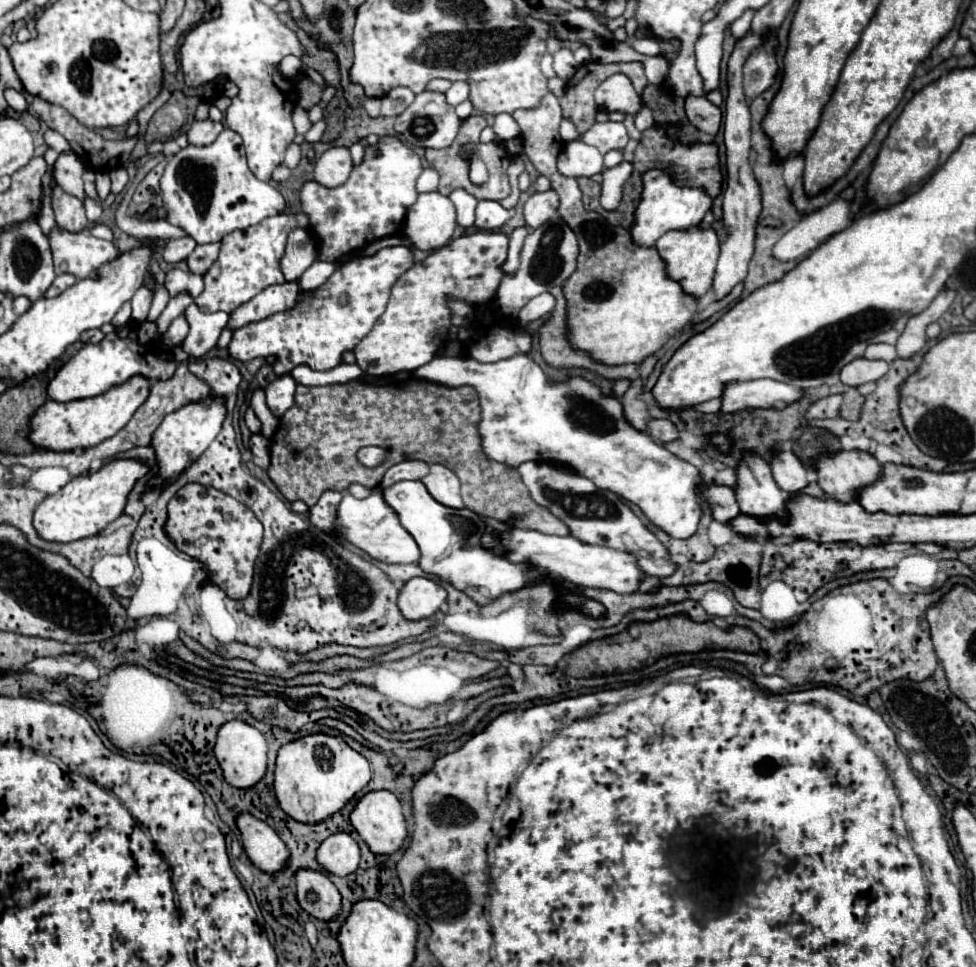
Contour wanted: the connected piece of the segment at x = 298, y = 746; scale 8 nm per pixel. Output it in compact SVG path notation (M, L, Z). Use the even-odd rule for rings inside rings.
M307 734L279 748L275 760L275 796L279 806L297 822L319 822L335 814L371 778L369 762L341 736Z

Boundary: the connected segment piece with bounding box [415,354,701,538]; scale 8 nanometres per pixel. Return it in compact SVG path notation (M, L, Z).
M515 354L511 358L479 364L463 356L435 356L429 364L415 370L417 378L439 382L443 386L473 386L481 400L481 420L479 420L479 438L483 454L489 460L507 464L511 468L521 466L523 462L547 462L547 464L565 464L571 466L577 474L589 478L601 490L611 490L613 494L625 498L627 502L637 504L651 524L659 526L673 538L689 538L695 534L701 518L701 500L699 500L699 470L671 454L663 444L655 442L647 432L633 428L617 398L605 396L601 388L589 382L583 376L571 376L563 382L551 382L545 372L527 356Z

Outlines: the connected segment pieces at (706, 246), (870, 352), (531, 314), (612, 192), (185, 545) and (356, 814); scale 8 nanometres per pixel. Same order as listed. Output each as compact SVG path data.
M697 228L667 232L657 240L655 248L659 250L659 256L667 264L667 274L677 282L681 282L687 294L701 298L711 288L713 276L715 276L715 264L719 258L719 234L713 228L707 228L701 232Z
M869 344L865 350L865 356L871 360L893 362L897 358L897 352L895 352L895 346L891 346L891 344Z
M543 292L543 294L531 298L523 306L523 310L519 312L519 322L521 322L521 326L525 326L525 324L529 324L533 320L539 320L541 316L549 314L553 308L555 308L555 296L549 294L549 292Z
M623 160L615 168L609 168L603 172L603 182L601 182L601 206L605 210L615 210L621 202L621 190L627 178L631 176L631 162Z
M187 484L169 502L165 532L179 550L207 566L209 582L223 588L229 598L245 598L249 594L263 526L245 504L211 486Z
M375 790L367 792L365 796L359 798L355 808L349 814L349 820L357 834L365 840L365 844L371 848L375 854L393 854L403 846L403 840L407 836L407 824L401 812L401 804L397 796L389 790Z

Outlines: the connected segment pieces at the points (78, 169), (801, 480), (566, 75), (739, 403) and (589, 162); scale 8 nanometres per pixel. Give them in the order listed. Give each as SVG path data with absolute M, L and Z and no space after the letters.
M61 152L57 162L53 164L53 172L55 172L57 186L61 186L67 194L73 194L79 200L85 200L83 178L81 178L85 172L85 166L75 152Z
M771 452L771 472L779 488L789 494L797 494L801 488L809 484L807 470L801 460L793 452Z
M563 48L563 50L557 50L557 52L553 54L553 58L555 58L553 68L555 68L557 76L559 76L561 80L569 82L569 80L573 78L575 70L577 70L577 62L575 62L575 58L573 58L573 52L567 50L567 48Z
M775 380L727 382L721 394L721 412L737 412L743 408L785 408L799 400L803 390Z
M575 140L565 144L563 152L559 154L557 168L563 176L573 176L573 178L593 176L603 172L603 154L597 148L581 140Z

